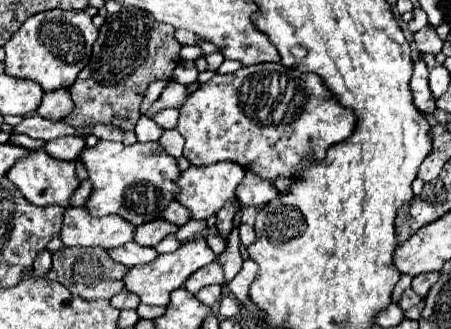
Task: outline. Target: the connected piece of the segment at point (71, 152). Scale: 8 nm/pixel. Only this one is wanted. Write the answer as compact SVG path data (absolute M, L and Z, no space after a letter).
M68 135L68 137L58 137L54 141L48 141L44 145L44 151L56 159L64 159L64 161L74 161L78 157L78 153L86 147L84 137L76 137L76 135Z

